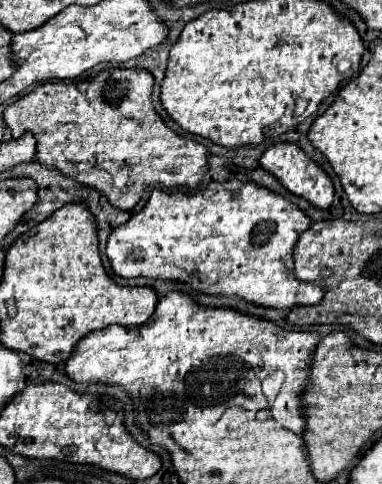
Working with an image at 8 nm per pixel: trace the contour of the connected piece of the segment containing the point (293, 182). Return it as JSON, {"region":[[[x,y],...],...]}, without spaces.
{"region":[[[275,144],[271,148],[267,148],[259,160],[261,168],[271,172],[281,186],[285,186],[291,194],[305,198],[307,202],[311,202],[315,208],[319,210],[327,210],[333,204],[333,182],[331,178],[321,170],[319,164],[315,164],[301,148],[297,148],[295,144]]]}

